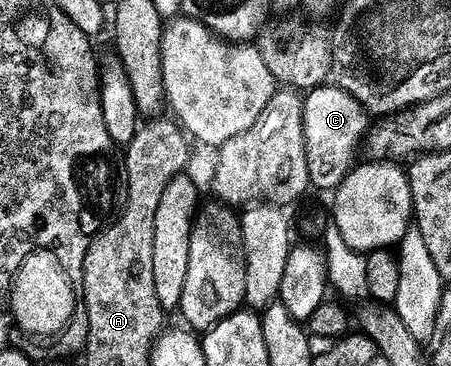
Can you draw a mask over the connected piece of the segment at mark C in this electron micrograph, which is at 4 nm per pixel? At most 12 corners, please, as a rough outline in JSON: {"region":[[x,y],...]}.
{"region":[[348,89],[304,97],[306,160],[317,191],[354,170],[371,123]]}

